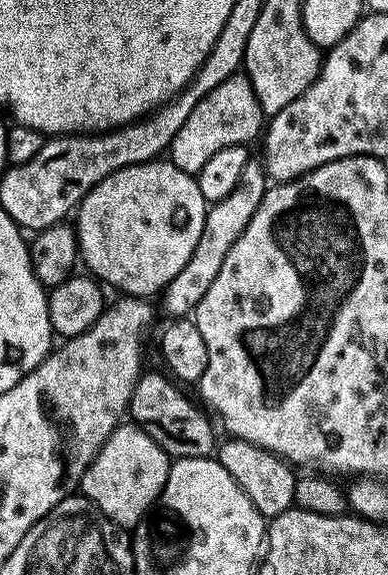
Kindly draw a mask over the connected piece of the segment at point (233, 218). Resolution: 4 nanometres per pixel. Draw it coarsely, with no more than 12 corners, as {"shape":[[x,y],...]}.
{"shape":[[262,160],[205,215],[189,263],[161,294],[171,319],[205,299],[269,188]]}

